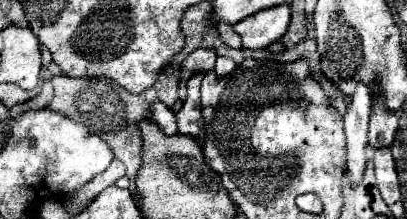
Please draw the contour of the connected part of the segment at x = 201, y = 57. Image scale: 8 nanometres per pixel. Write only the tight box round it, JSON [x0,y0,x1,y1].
[178,49,216,101]

